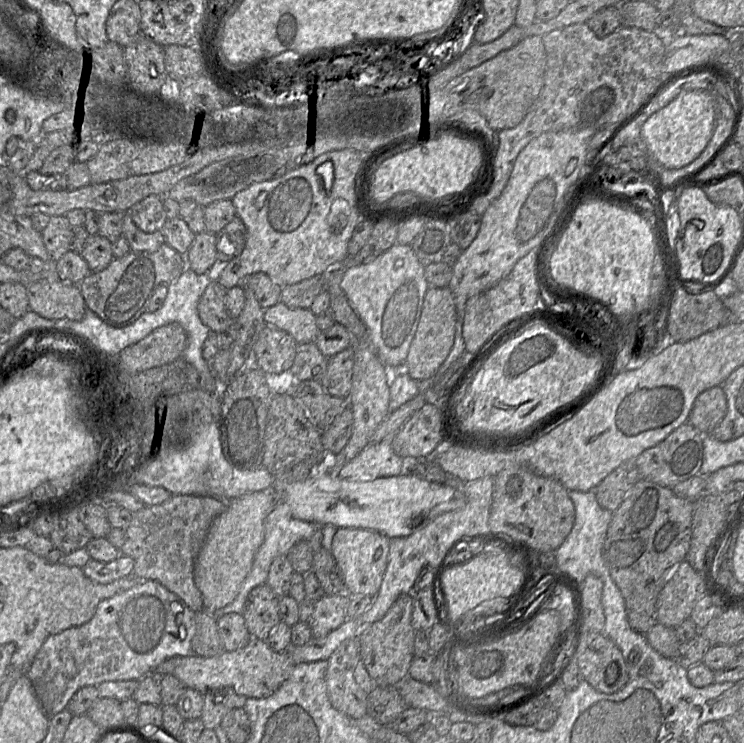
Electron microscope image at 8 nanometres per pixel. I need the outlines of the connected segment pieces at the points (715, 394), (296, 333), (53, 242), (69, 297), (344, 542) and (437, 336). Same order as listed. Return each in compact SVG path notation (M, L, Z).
M720 385L709 388L698 395L688 423L702 434L710 434L727 413L725 393Z
M281 301L264 312L267 325L286 331L298 345L315 342L319 334L316 318L310 309L291 308Z
M52 216L42 231L43 242L53 260L59 260L71 250L74 228L66 216Z
M42 279L26 287L29 310L43 318L80 321L86 314L85 300L75 283Z
M338 528L331 546L341 577L350 596L376 596L379 592L388 565L390 539L377 531L359 528Z
M429 287L415 336L405 360L405 372L416 381L427 380L437 373L454 345L457 321L457 298L448 287Z

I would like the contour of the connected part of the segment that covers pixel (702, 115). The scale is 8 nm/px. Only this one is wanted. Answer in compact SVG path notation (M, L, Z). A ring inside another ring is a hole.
M711 91L680 93L668 105L652 114L641 128L648 160L667 169L679 169L694 161L711 140L715 120L715 96Z

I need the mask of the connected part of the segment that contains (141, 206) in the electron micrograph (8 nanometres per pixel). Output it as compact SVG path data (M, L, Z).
M150 195L130 209L130 214L135 225L142 231L153 233L161 231L166 215L163 206L163 196Z

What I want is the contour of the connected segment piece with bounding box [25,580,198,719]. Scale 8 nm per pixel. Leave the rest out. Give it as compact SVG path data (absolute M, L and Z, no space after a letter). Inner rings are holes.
M142 580L134 587L102 600L87 623L49 636L26 671L39 703L50 719L67 709L75 693L85 686L105 681L141 680L153 674L164 660L193 654L192 639L196 633L196 615L185 602L161 583Z

